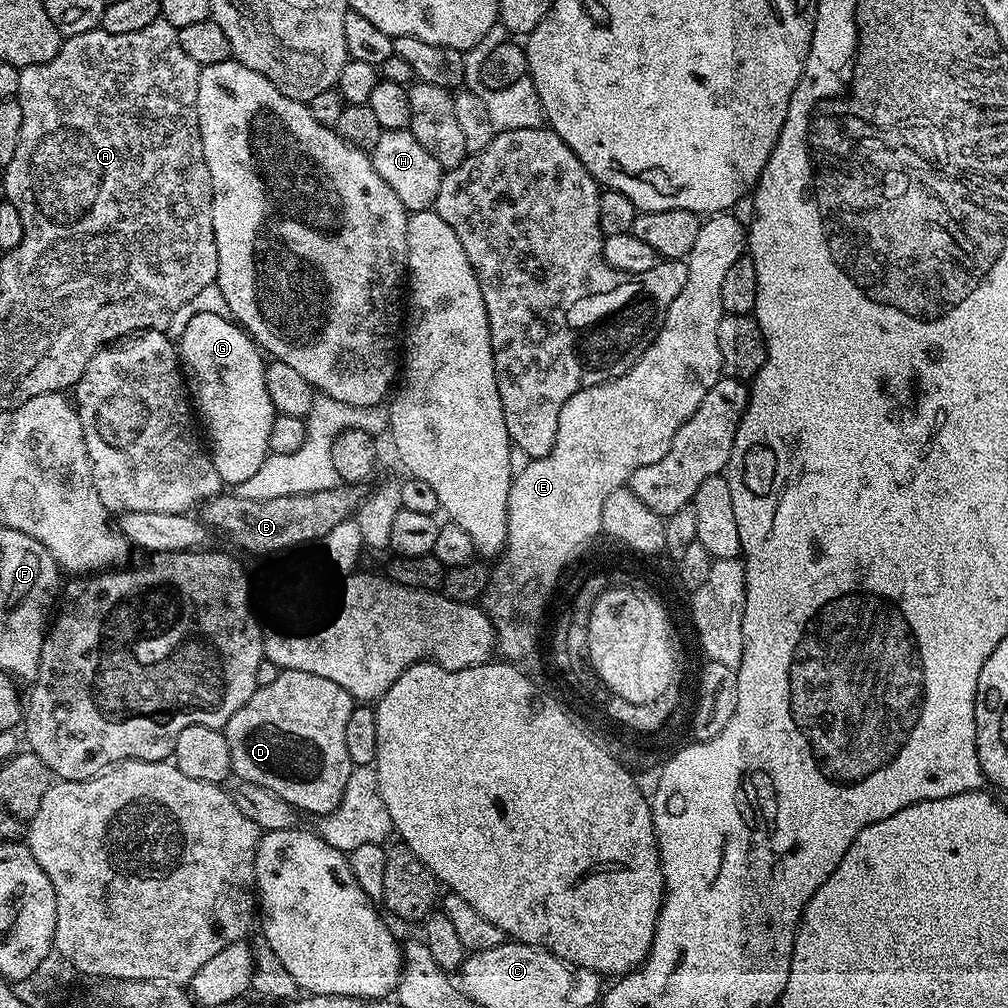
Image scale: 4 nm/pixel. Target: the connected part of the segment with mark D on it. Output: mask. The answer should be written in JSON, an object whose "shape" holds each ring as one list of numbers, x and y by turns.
{"shape":[[283,669,270,686,257,688,255,694,224,723,222,731,226,746,230,746,232,776,237,781,266,786,266,790,278,794,278,798,286,798,293,808,301,813,309,812,313,818,329,816,338,802,342,802,346,782,350,782,354,767,350,753,346,751,346,722,353,707,352,696,342,690,338,682,318,678,318,674,306,674,306,670]]}

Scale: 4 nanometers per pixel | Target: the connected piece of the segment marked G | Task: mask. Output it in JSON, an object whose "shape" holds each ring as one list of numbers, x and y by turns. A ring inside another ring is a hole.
{"shape":[[199,312,186,322,186,330,182,330,178,355,199,423,201,420,208,431,212,465,218,470,221,485,235,486,246,482,246,478,252,477,270,455,270,426,278,415,270,402,270,394,266,394,266,360,261,349,228,316]]}

